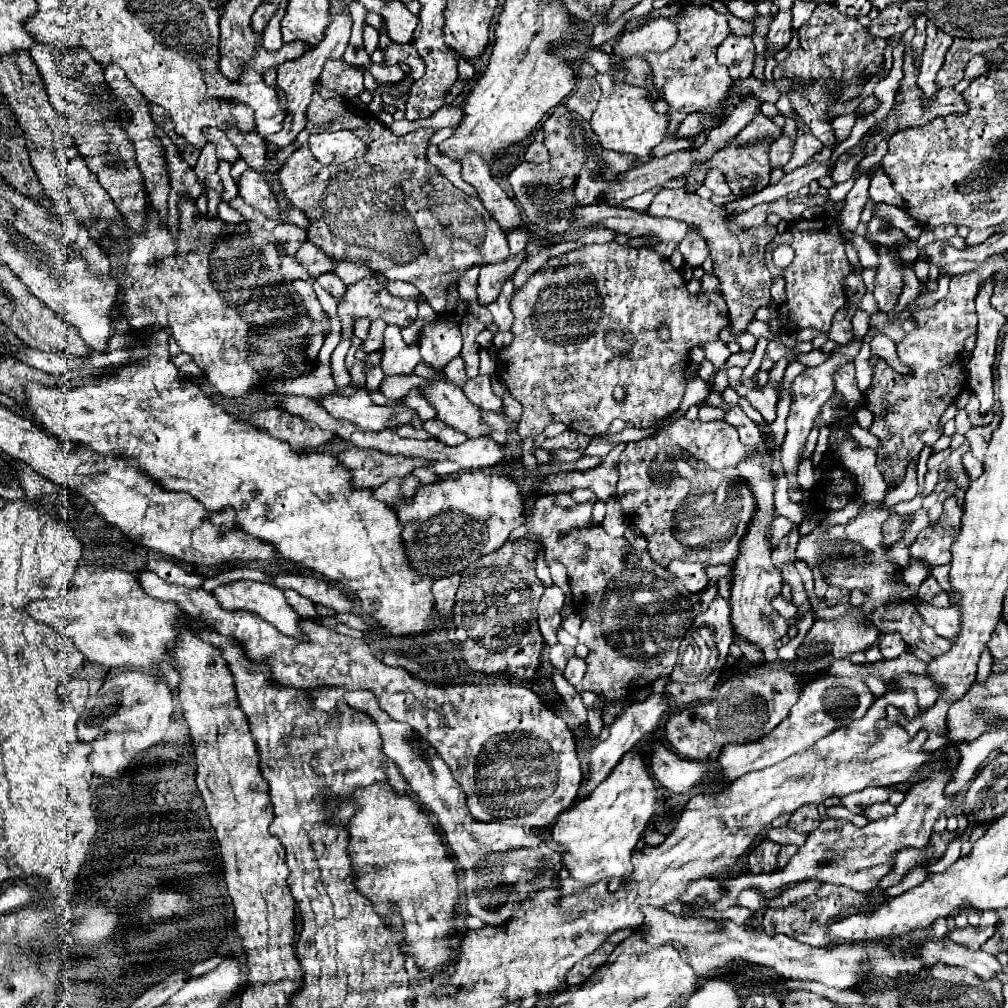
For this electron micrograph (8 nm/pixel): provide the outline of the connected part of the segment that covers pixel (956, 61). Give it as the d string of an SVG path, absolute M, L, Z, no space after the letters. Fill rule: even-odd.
M955 38L953 46L949 48L945 56L945 64L937 74L937 86L947 88L955 86L959 80L963 80L965 64L971 60L971 56L979 52L987 52L993 48L999 48L1005 42L1005 38L985 38L985 40L963 40Z

